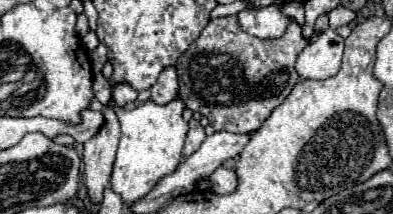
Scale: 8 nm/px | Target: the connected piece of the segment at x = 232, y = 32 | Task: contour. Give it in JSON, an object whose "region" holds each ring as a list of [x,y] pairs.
{"region":[[[235,16],[211,20],[175,64],[179,98],[187,108],[205,116],[217,132],[251,134],[301,80],[295,70],[295,60],[305,46],[307,40],[301,38],[301,26],[295,24],[295,20],[289,22],[289,28],[281,38],[271,42],[245,34]]]}

